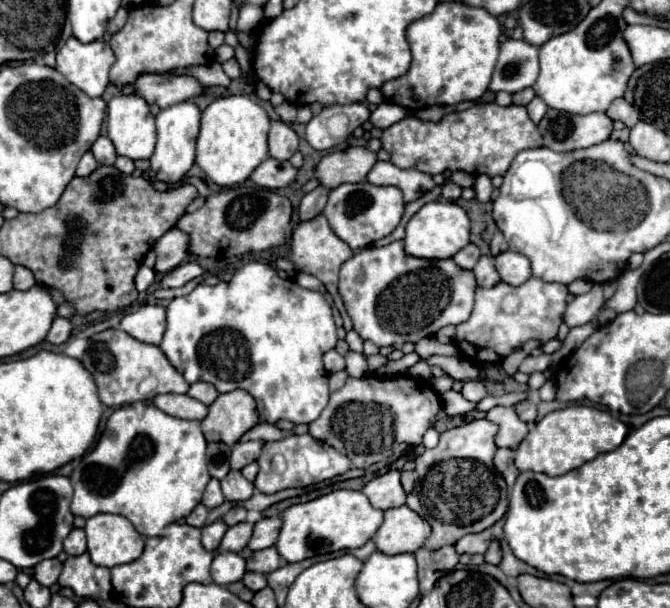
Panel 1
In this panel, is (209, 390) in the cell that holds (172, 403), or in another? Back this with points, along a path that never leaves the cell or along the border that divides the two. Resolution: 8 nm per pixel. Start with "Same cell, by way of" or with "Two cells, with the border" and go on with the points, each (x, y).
Two cells, with the border (187, 394), (190, 397), (193, 397), (194, 399), (201, 401), (202, 403), (204, 403), (204, 405), (209, 406)

